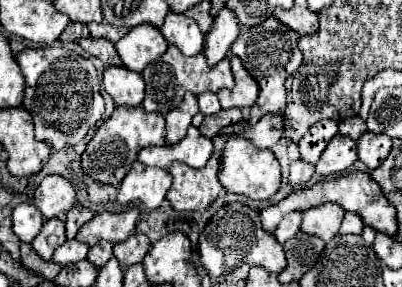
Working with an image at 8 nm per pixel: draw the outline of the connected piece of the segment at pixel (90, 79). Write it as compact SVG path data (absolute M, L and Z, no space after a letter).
M27 48L17 54L17 62L27 82L23 108L33 116L37 140L49 142L53 150L65 150L81 142L103 118L105 100L89 58L69 48Z

